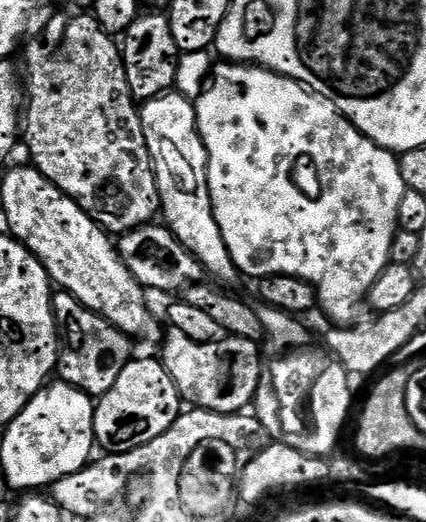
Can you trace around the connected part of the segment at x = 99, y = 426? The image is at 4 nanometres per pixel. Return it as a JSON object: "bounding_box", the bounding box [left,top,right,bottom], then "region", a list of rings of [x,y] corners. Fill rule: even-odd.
{"bounding_box":[94,357,182,454],"region":[[[133,357],[132,361],[122,368],[114,388],[106,392],[96,402],[94,412],[94,436],[96,446],[108,454],[130,452],[150,444],[164,432],[182,413],[182,399],[170,372],[166,372],[163,361],[156,358]]]}

